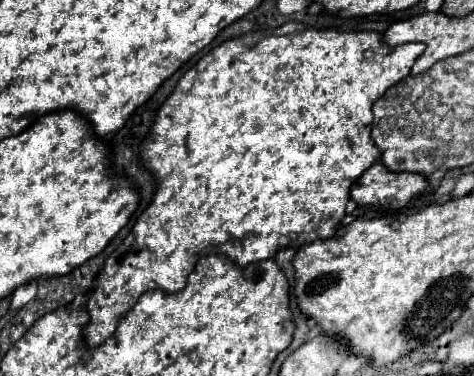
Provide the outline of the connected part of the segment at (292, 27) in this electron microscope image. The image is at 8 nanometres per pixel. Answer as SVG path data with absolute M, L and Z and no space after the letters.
M284 23L278 29L268 31L256 31L248 33L230 41L224 41L222 45L214 47L210 53L206 53L192 69L184 73L184 77L178 81L176 89L156 113L152 127L148 131L148 137L140 143L140 161L144 167L158 179L158 187L154 191L154 197L150 205L144 209L144 213L134 223L132 231L124 239L124 243L104 261L104 267L100 269L96 277L96 285L92 289L92 295L86 303L86 311L90 315L88 325L82 329L82 339L88 347L98 347L114 335L120 317L124 317L140 299L142 293L146 293L152 287L158 287L166 293L178 293L186 287L186 277L194 269L196 261L204 255L224 255L230 261L234 261L238 267L246 267L254 261L264 261L276 255L282 247L302 247L316 239L326 239L336 233L340 217L344 217L346 203L350 199L350 185L374 163L378 161L378 149L374 147L370 139L370 125L372 125L372 103L384 95L388 87L408 77L410 67L414 65L416 57L424 51L422 43L408 43L400 47L388 47L382 43L378 33L338 33L330 29L310 29L302 23Z

